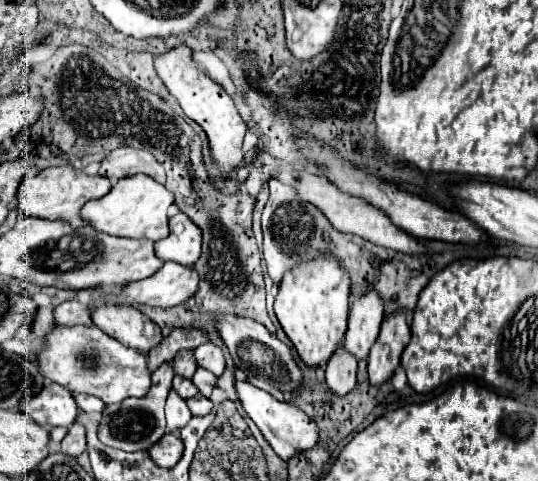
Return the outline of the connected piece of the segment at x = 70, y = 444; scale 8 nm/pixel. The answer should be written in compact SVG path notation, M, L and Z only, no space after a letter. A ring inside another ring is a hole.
M74 423L66 433L66 437L60 441L60 451L70 457L78 457L84 453L84 449L86 449L86 431L82 425Z

